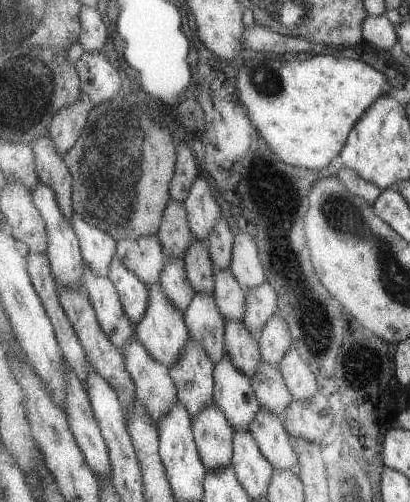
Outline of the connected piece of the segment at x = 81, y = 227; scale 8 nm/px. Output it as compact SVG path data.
M74 213L73 227L80 239L85 262L98 276L108 278L110 264L117 255L117 240L112 234L90 226L80 214Z

